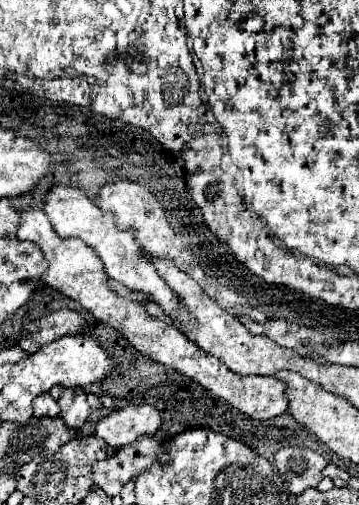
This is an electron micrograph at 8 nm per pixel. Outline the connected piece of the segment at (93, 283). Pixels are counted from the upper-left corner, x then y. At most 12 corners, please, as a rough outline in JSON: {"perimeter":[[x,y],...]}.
{"perimeter":[[20,213],[42,283],[78,301],[142,355],[252,419],[288,409],[284,383],[232,373],[176,327],[110,291],[98,255]]}

